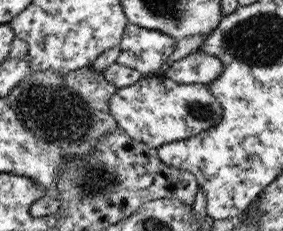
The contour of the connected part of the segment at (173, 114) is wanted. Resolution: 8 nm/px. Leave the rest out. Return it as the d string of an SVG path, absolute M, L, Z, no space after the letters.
M165 74L142 76L133 85L117 88L117 92L111 96L109 109L117 121L117 127L120 127L118 133L129 135L131 139L153 149L197 135L216 126L223 117L221 103L217 97L213 97L208 85L175 83Z

